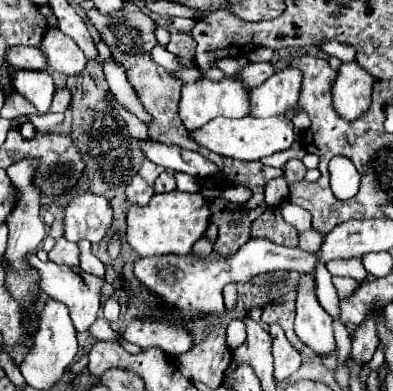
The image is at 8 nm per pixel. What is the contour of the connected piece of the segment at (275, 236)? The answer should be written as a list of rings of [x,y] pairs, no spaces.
[[[269,206],[253,220],[251,238],[267,238],[279,246],[299,246],[299,232],[283,220],[279,206]]]

